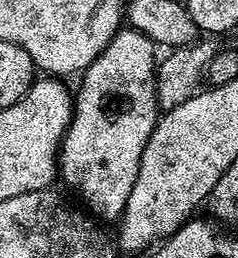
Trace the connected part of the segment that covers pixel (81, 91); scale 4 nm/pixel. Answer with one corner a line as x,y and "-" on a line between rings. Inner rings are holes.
125,27
113,36
111,43
107,43
107,47
103,47
103,51
80,74
81,86
75,89
73,118
61,140
59,177
81,196
80,204
102,222
116,222
127,207
131,187
135,187
135,175
139,175
143,147
147,147
147,139
151,139
151,131
157,126
158,57
159,49
153,40
137,29

